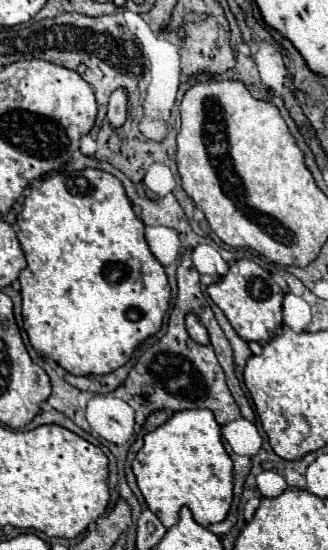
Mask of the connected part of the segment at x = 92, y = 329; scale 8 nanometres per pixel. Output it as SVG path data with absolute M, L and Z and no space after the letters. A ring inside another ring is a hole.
M84 168L84 170L76 170L76 172L66 172L66 174L54 174L48 180L42 182L42 186L32 188L30 196L24 200L22 212L18 214L18 240L22 244L22 250L26 254L28 260L28 270L30 272L22 272L20 274L20 284L22 284L22 316L24 316L24 328L28 332L30 344L34 346L34 350L44 356L44 358L52 358L56 364L60 364L66 372L76 374L76 376L88 376L88 374L108 374L118 370L120 366L124 366L134 348L146 340L148 336L154 336L162 328L162 320L164 314L170 306L170 286L168 286L168 278L164 272L164 266L152 256L146 238L144 238L144 222L134 214L132 210L132 202L128 200L124 186L118 178L114 178L112 174L104 172L104 170L94 170L94 168Z

